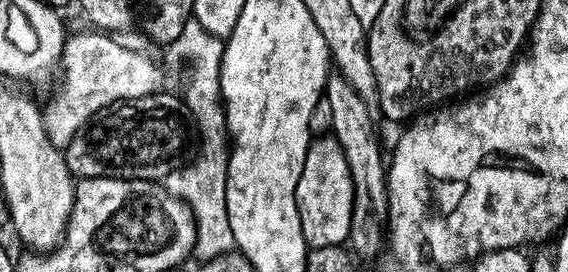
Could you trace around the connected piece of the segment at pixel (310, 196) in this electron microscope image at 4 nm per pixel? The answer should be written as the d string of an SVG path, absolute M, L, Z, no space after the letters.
M331 134L312 139L305 154L305 166L301 170L295 195L301 230L308 249L348 243L353 222L354 197L349 162L338 140Z

